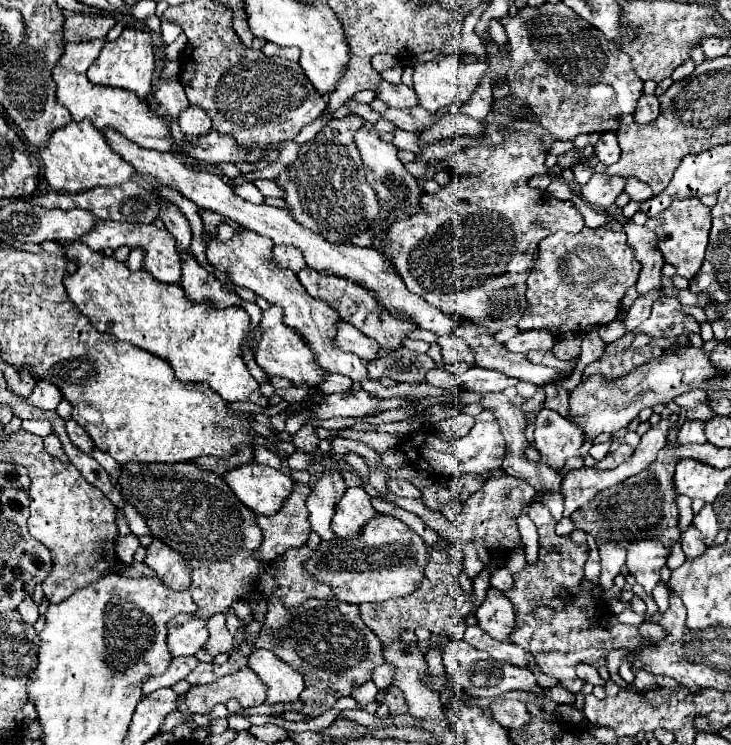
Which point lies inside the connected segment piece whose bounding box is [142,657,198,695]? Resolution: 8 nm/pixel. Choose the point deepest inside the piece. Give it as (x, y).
(180, 667)

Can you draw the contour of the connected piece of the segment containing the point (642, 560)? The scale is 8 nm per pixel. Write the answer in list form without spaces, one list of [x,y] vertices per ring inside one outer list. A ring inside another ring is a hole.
[[[638,541],[628,547],[626,567],[644,587],[646,595],[652,595],[652,589],[660,583],[660,571],[666,565],[668,549],[662,543]]]

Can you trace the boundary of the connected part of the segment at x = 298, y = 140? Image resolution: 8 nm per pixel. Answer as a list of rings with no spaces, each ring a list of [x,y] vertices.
[[[320,117],[320,119],[316,119],[314,123],[310,123],[308,127],[304,127],[296,137],[294,137],[294,143],[296,145],[302,145],[304,141],[310,141],[310,139],[314,139],[316,137],[316,133],[324,127],[328,123],[328,119],[324,119],[324,117]]]

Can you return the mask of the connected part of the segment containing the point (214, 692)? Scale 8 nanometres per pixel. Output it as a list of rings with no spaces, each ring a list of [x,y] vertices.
[[[248,667],[232,675],[226,675],[210,685],[196,685],[186,693],[186,705],[190,713],[206,715],[218,703],[228,703],[236,699],[242,707],[254,707],[264,703],[266,687]]]

